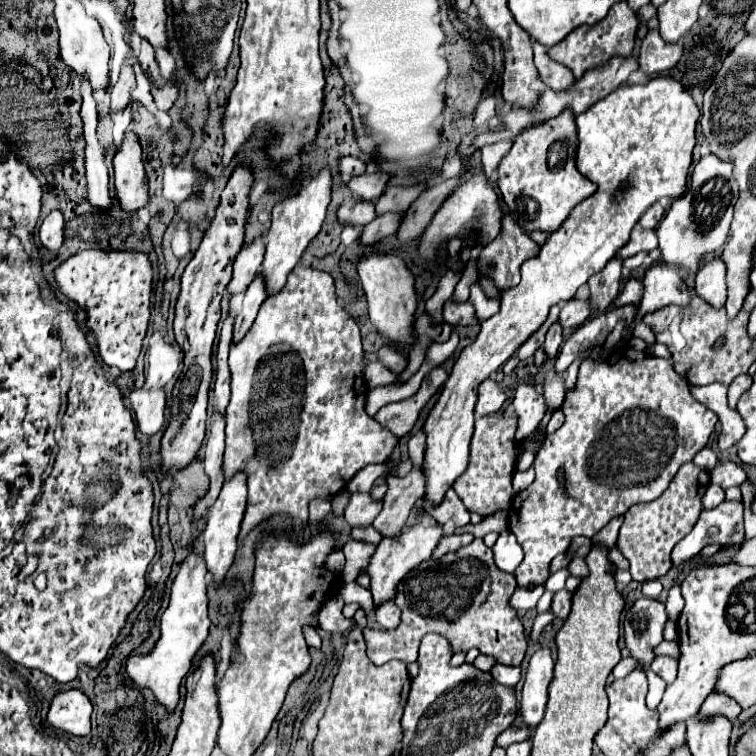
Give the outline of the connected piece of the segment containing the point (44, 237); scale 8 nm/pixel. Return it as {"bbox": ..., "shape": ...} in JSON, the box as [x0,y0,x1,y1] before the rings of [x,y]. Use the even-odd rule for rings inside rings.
{"bbox":[40,211,64,251],"shape":[[[52,211],[40,225],[40,241],[46,249],[54,251],[62,245],[64,239],[64,217],[60,211]]]}

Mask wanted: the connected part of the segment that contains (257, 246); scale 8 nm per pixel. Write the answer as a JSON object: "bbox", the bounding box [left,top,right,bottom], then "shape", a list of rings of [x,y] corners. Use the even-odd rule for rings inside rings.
{"bbox":[226,237,264,297],"shape":[[[262,237],[254,239],[248,247],[244,247],[236,255],[234,275],[232,275],[232,281],[226,287],[230,297],[246,291],[246,287],[250,285],[250,279],[254,279],[254,275],[258,275],[262,259],[264,259],[264,241],[262,241]]]}

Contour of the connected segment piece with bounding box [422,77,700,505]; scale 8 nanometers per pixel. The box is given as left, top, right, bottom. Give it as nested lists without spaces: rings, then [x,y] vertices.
[[[654,77],[646,85],[622,85],[616,91],[612,91],[608,97],[594,103],[588,111],[576,117],[579,141],[576,167],[584,177],[596,183],[598,189],[594,195],[590,195],[578,207],[572,209],[572,213],[560,225],[558,231],[550,233],[538,257],[522,265],[522,281],[514,289],[502,291],[500,311],[480,323],[478,337],[470,345],[466,345],[458,355],[452,373],[440,391],[436,405],[430,409],[422,427],[426,435],[426,449],[424,449],[424,463],[422,463],[426,491],[422,501],[440,505],[444,501],[446,491],[468,467],[478,385],[484,379],[488,379],[492,373],[496,373],[506,363],[506,359],[546,321],[552,305],[556,305],[558,301],[570,301],[580,285],[584,285],[594,273],[604,269],[604,265],[614,257],[614,253],[622,245],[626,245],[632,227],[638,223],[638,219],[650,205],[654,205],[662,197],[680,197],[686,191],[688,167],[692,163],[692,149],[696,143],[694,129],[698,117],[700,113],[696,103],[686,93],[686,89],[672,77]]]

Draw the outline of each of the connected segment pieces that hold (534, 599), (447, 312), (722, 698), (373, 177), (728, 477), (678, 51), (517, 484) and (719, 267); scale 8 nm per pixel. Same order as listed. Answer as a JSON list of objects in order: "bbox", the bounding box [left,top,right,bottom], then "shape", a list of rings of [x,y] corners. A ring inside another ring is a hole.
[{"bbox":[510,585,544,609],"shape":[[[538,585],[534,591],[528,591],[526,587],[518,587],[514,597],[510,597],[510,605],[516,609],[534,609],[542,593],[544,593],[542,585]]]},{"bbox":[444,303,476,325],"shape":[[[446,303],[444,305],[444,321],[450,325],[470,325],[476,323],[474,307],[470,303]]]},{"bbox":[698,693,742,721],"shape":[[[710,693],[706,697],[706,701],[702,703],[698,715],[726,715],[726,719],[734,721],[740,715],[740,711],[742,711],[742,707],[734,699],[730,699],[726,695]]]},{"bbox":[344,173,390,201],"shape":[[[366,173],[366,175],[358,175],[354,179],[350,179],[344,187],[350,191],[352,197],[358,197],[358,199],[372,199],[376,201],[384,187],[386,187],[386,181],[390,179],[388,173]]]},{"bbox":[710,461,748,489],"shape":[[[722,461],[722,463],[718,463],[718,465],[710,471],[710,483],[720,485],[722,489],[740,485],[740,483],[744,483],[746,479],[748,479],[748,475],[744,473],[744,469],[742,469],[738,463],[732,463],[732,461]]]},{"bbox":[638,31,682,75],"shape":[[[648,31],[640,47],[638,65],[646,75],[654,75],[672,69],[682,57],[682,43],[664,43],[658,31]]]},{"bbox":[512,467,534,493],"shape":[[[530,467],[528,471],[524,471],[524,473],[516,471],[516,473],[514,473],[514,479],[512,479],[512,487],[514,487],[514,491],[518,493],[518,491],[524,491],[532,481],[534,481],[534,469],[532,469],[532,467]]]},{"bbox":[694,257,726,307],"shape":[[[716,257],[712,263],[706,263],[696,273],[696,287],[694,293],[700,299],[706,299],[706,303],[712,303],[712,307],[724,307],[726,303],[726,267],[720,257]]]}]

